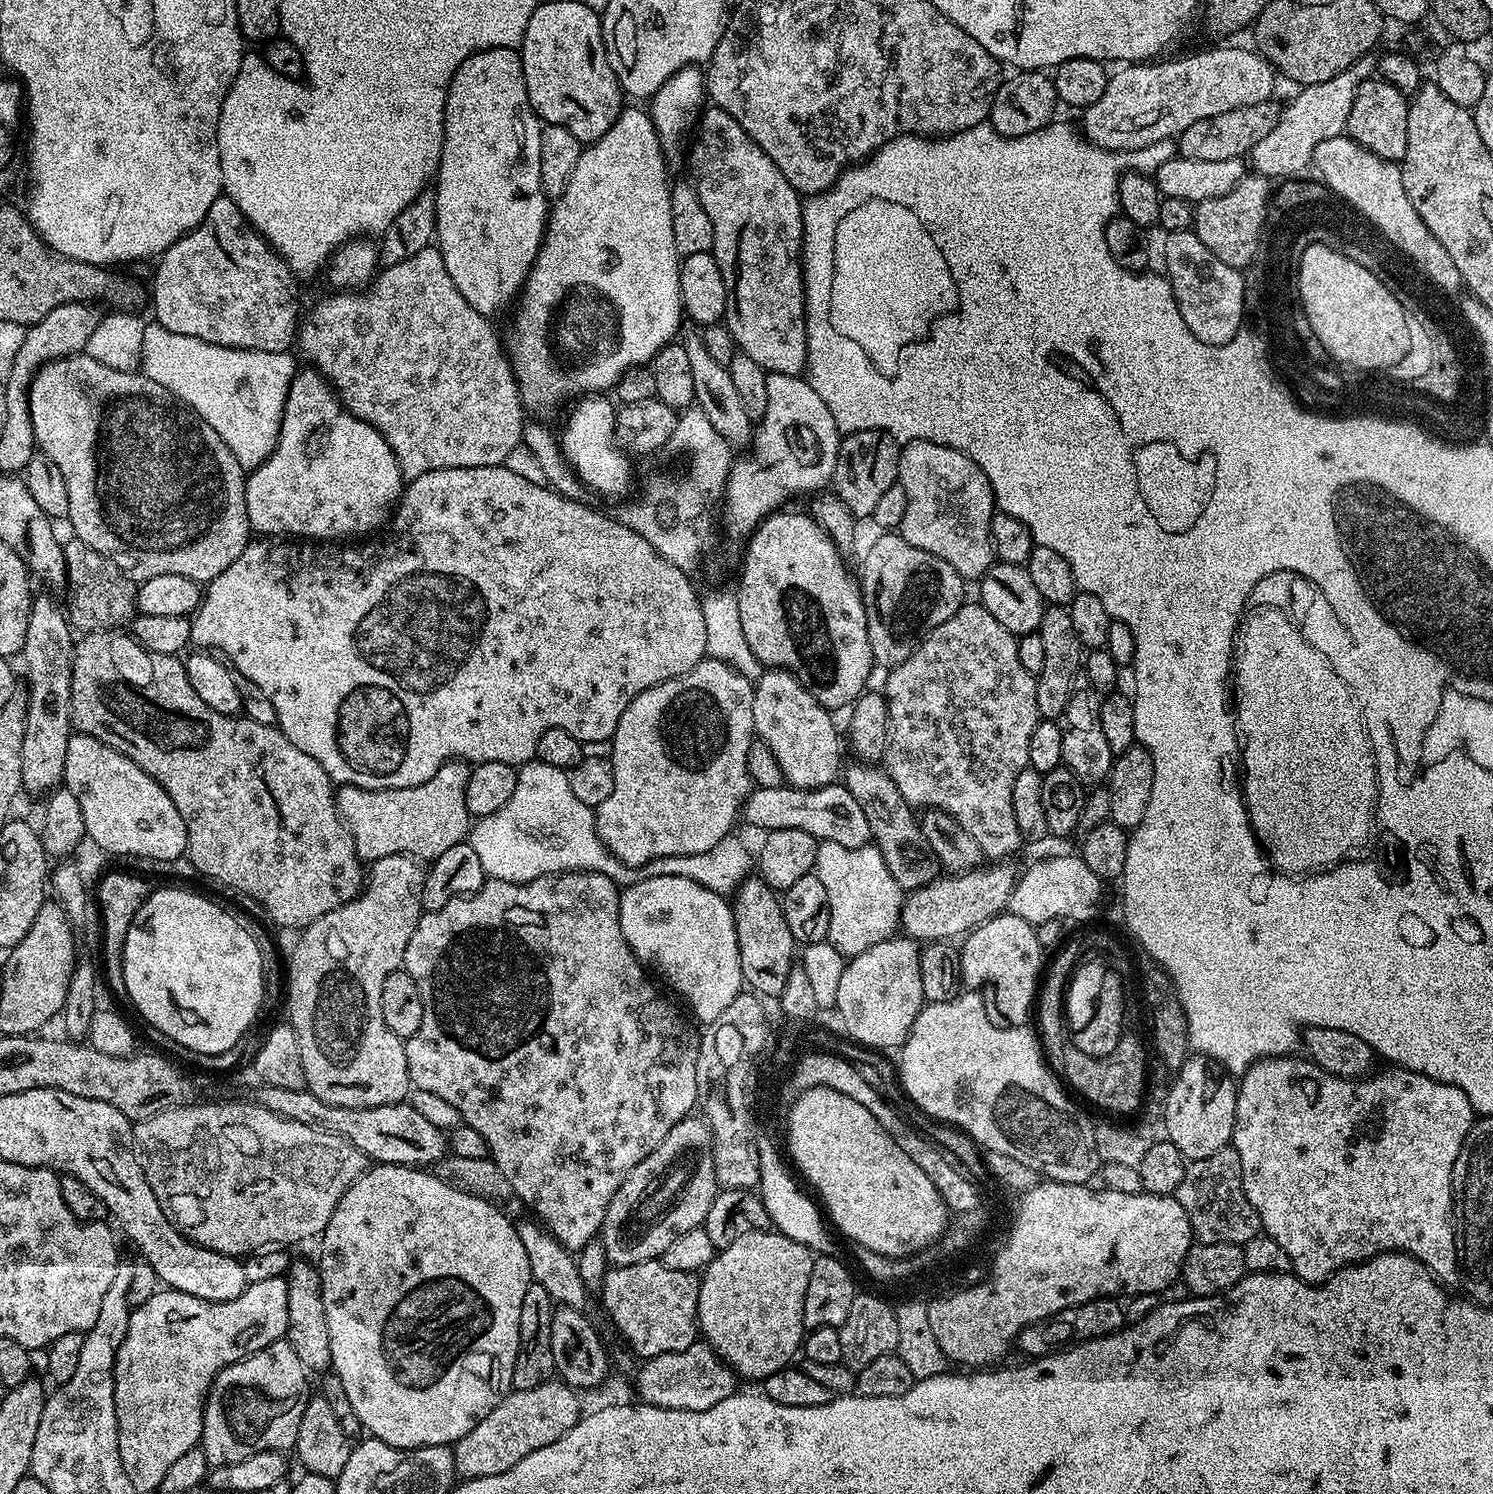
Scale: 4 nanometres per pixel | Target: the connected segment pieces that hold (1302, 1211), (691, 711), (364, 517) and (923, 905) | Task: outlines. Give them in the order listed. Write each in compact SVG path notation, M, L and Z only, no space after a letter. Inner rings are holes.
M1289 1054L1286 1056L1266 1056L1263 1060L1256 1061L1251 1064L1248 1071L1243 1073L1238 1080L1238 1091L1236 1093L1236 1121L1234 1122L1234 1130L1232 1131L1231 1147L1238 1150L1238 1158L1242 1158L1242 1190L1246 1190L1246 1198L1250 1198L1250 1206L1254 1206L1254 1210L1260 1219L1260 1227L1270 1238L1274 1238L1274 1242L1278 1242L1278 1246L1282 1246L1282 1250L1286 1250L1286 1254L1292 1263L1292 1272L1300 1280L1306 1281L1307 1284L1323 1284L1329 1280L1335 1272L1341 1272L1342 1269L1350 1264L1360 1264L1363 1260L1369 1260L1375 1256L1379 1256L1381 1252L1406 1252L1409 1256L1413 1256L1415 1260L1420 1261L1437 1280L1445 1285L1457 1283L1458 1280L1458 1257L1456 1254L1456 1234L1457 1229L1454 1227L1454 1209L1452 1206L1452 1171L1454 1170L1454 1162L1458 1158L1458 1154L1464 1145L1466 1134L1471 1130L1474 1123L1474 1113L1472 1104L1466 1098L1466 1094L1462 1094L1462 1090L1458 1090L1458 1086L1453 1084L1441 1084L1438 1080L1432 1080L1426 1074L1415 1072L1409 1068L1401 1066L1384 1066L1379 1070L1373 1071L1371 1074L1363 1078L1349 1078L1346 1076L1335 1076L1326 1070L1322 1070L1311 1059L1303 1058L1299 1060L1299 1055Z
M705 658L699 660L684 676L676 676L672 680L662 682L653 688L642 690L630 706L622 714L622 718L616 727L616 734L610 741L610 747L616 752L624 752L624 761L614 767L614 790L610 790L610 798L602 802L594 810L596 817L596 836L604 843L605 848L616 859L623 862L628 868L643 869L651 860L661 860L667 856L697 856L710 850L723 840L729 839L732 827L736 824L736 816L741 815L742 805L748 799L754 781L748 772L748 752L752 749L752 741L756 727L754 726L754 684L745 673L739 672L720 660Z
M312 382L293 383L284 403L284 424L280 427L280 437L276 443L276 449L260 465L251 469L246 476L244 486L246 490L246 514L250 521L251 531L264 538L340 538L336 536L360 536L363 534L364 528L376 528L379 526L380 520L387 521L389 519L390 506L397 503L402 491L402 480L400 484L399 475L401 476L401 473L398 471L396 455L392 453L388 443L381 437L379 432L373 429L371 424L358 422L347 408L341 406L337 401L333 400L332 402L318 385Z
M992 862L959 874L945 875L923 888L915 889L905 899L904 908L900 912L903 935L909 938L932 936L928 938L944 942L949 938L956 938L952 936L963 937L985 921L1001 915L1008 907L1008 900L1018 879L1017 870L1008 864L1011 863Z

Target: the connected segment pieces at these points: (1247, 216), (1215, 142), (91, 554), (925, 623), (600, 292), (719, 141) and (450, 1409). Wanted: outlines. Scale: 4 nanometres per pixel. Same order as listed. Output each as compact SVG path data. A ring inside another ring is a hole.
M1245 174L1242 179L1229 193L1221 194L1218 197L1206 198L1197 203L1194 208L1194 231L1197 238L1218 258L1218 262L1226 262L1226 266L1240 270L1245 260L1248 260L1255 248L1256 228L1259 228L1260 219L1267 218L1266 206L1272 199L1274 184L1269 177L1259 174Z
M1271 99L1258 102L1254 106L1238 106L1238 110L1226 110L1226 114L1214 114L1214 118L1202 118L1202 122L1194 122L1194 126L1186 126L1186 130L1182 130L1178 137L1179 155L1186 159L1203 162L1247 157L1251 153L1252 147L1258 142L1262 142L1262 138L1266 138L1266 134L1270 134L1270 130L1274 130L1274 126L1280 120L1282 108L1276 103L1275 99Z
M74 539L64 546L64 561L68 575L66 616L73 629L81 628L79 631L84 634L120 630L137 615L137 581L123 572L113 560L107 560L98 554L98 550L86 546L86 542Z
M880 534L860 560L858 583L868 615L872 659L884 670L897 668L910 651L908 639L916 631L936 628L965 603L966 581L948 562L942 562L918 546L910 546L898 534Z
M625 107L621 111L620 117L614 122L614 126L610 126L610 130L606 130L606 134L602 134L600 140L589 143L581 151L570 178L564 183L564 187L560 189L555 199L551 201L550 215L544 230L544 237L534 259L536 308L530 309L528 316L517 318L516 329L512 332L512 341L508 344L509 350L512 351L510 372L514 377L515 387L518 389L518 399L529 413L531 413L530 411L548 412L551 408L566 403L572 395L580 398L585 394L607 393L607 388L609 391L615 385L616 379L627 368L639 368L647 365L662 351L666 344L673 343L675 336L672 335L675 334L680 320L682 321L682 309L680 306L680 260L676 255L676 247L674 246L674 226L670 214L672 190L667 170L669 171L666 167L664 154L660 150L660 139L651 115L647 111L639 112L636 108ZM552 320L568 320L568 325L561 330L560 336L562 339L568 340L569 346L572 347L572 365L569 368L564 364L559 364L555 354L552 353L552 336L548 333L552 328Z
M715 106L703 109L690 152L691 148L691 179L703 209L710 216L712 257L718 262L718 270L722 270L724 284L728 287L723 323L737 349L758 362L760 368L769 373L801 373L806 366L806 337L802 327L806 315L806 293L802 275L804 211L801 193L786 182L782 170L774 166L766 150L762 150L762 146L758 146L758 142L754 142L754 138L750 138L750 134L746 134L746 130L726 110Z
M376 1164L375 1166L369 1167L367 1172L364 1172L358 1177L348 1187L346 1194L342 1194L342 1198L330 1218L330 1222L324 1227L322 1239L319 1241L321 1244L318 1267L320 1270L322 1306L326 1310L326 1326L330 1330L331 1371L342 1380L343 1389L346 1390L346 1395L350 1400L350 1405L353 1407L354 1414L360 1420L361 1429L365 1433L371 1434L375 1439L386 1442L391 1448L406 1448L411 1450L413 1448L429 1448L430 1446L438 1446L439 1444L455 1445L456 1441L461 1440L467 1432L474 1430L477 1422L482 1418L486 1418L490 1414L490 1410L494 1410L494 1406L498 1406L500 1399L512 1388L512 1371L516 1365L516 1355L520 1349L522 1298L526 1298L526 1290L528 1289L528 1285L533 1283L533 1279L530 1262L526 1258L526 1249L523 1248L522 1242L516 1233L516 1224L513 1221L508 1221L496 1208L499 1207L495 1203L483 1200L482 1198L474 1198L462 1190L454 1190L454 1186L442 1182L431 1171L421 1170L419 1167L409 1166L407 1164Z

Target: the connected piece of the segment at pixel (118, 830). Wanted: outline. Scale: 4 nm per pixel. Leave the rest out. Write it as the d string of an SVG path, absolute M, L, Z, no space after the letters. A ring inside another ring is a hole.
M83 734L73 735L66 746L66 770L62 784L78 798L78 806L82 806L87 839L93 840L102 851L113 852L116 856L141 856L144 860L176 860L187 853L186 822L182 822L182 814L178 814L178 806L174 806L170 794L166 794L166 790L162 790L162 786L158 786L146 770L101 740Z

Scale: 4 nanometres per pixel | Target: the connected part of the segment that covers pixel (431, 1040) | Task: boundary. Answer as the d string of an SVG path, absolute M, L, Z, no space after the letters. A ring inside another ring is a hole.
M583 870L554 872L550 876L539 876L533 880L527 880L524 884L515 884L514 882L488 878L485 879L484 883L476 891L450 898L450 902L446 902L446 906L442 906L442 910L424 912L421 915L414 934L410 934L410 942L406 946L406 954L404 955L402 965L404 971L410 974L410 978L414 978L414 982L418 982L418 990L422 990L422 1006L424 1007L422 1010L422 1026L418 1030L418 1034L414 1034L410 1039L404 1041L409 1081L416 1088L430 1090L430 1094L439 1094L445 1102L450 1102L450 1106L454 1106L454 1110L458 1110L461 1121L470 1125L474 1130L478 1130L478 1134L482 1134L482 1138L486 1138L486 1146L490 1153L490 1159L496 1163L498 1170L502 1170L502 1174L506 1174L506 1182L510 1182L515 1199L520 1199L526 1207L532 1208L533 1214L537 1216L533 1217L551 1232L553 1238L566 1251L573 1254L579 1254L591 1240L597 1239L601 1235L604 1227L604 1219L606 1218L606 1210L610 1206L610 1202L614 1198L618 1186L622 1186L622 1182L630 1174L630 1170L634 1170L634 1166L638 1166L638 1162L642 1162L642 1158L649 1156L668 1137L670 1130L677 1122L693 1115L695 1108L692 1107L695 1104L697 1107L698 1104L698 1093L696 1090L696 1059L698 1058L697 1033L695 1031L692 1033L688 1029L689 1017L687 1015L684 1017L656 989L655 982L648 977L649 969L635 956L632 952L632 947L626 942L626 938L622 932L622 926L620 925L620 893L621 889L618 887L616 881L610 879L609 876L602 875L601 872L585 872Z

